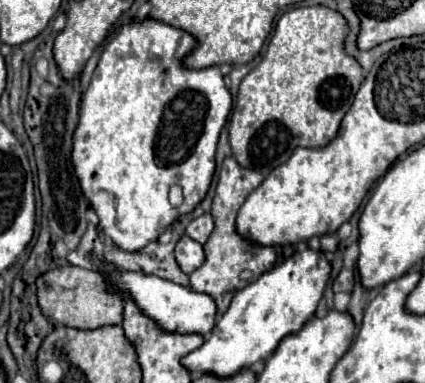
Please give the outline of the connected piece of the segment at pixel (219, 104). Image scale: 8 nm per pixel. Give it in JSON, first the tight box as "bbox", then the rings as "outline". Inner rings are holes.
{"bbox":[72,18,232,250],"outline":[[[154,18],[132,20],[104,46],[92,82],[80,102],[72,162],[84,196],[100,218],[104,234],[122,250],[142,250],[150,240],[162,234],[166,224],[194,210],[210,188],[216,168],[216,144],[232,110],[232,96],[218,66],[202,70],[184,66],[184,58],[196,48],[198,40],[186,30]],[[174,182],[184,190],[182,206],[172,206],[168,200],[168,188]]]}

